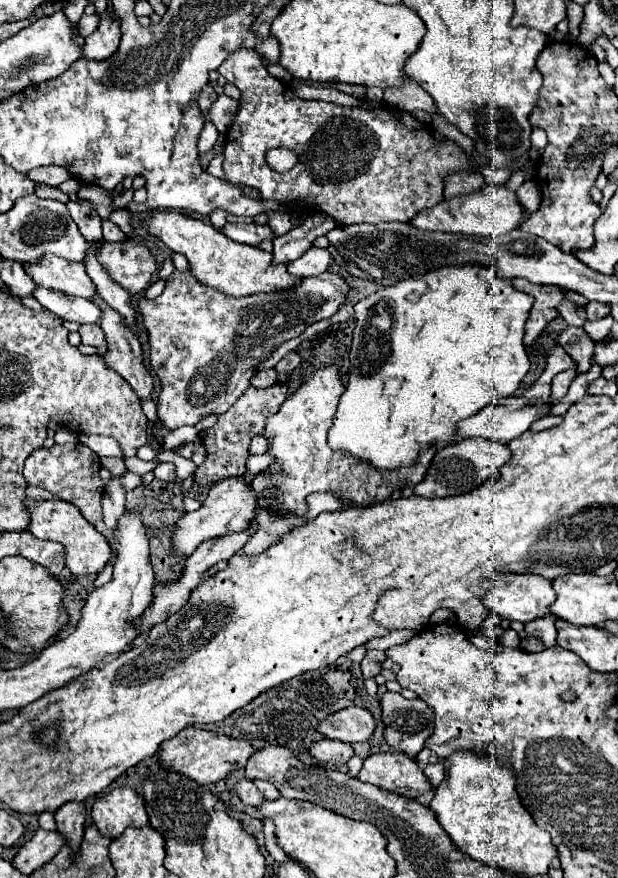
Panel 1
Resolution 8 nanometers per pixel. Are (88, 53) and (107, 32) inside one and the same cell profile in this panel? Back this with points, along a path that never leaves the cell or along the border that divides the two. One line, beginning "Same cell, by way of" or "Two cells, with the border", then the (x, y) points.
Same cell, by way of (107, 51)

